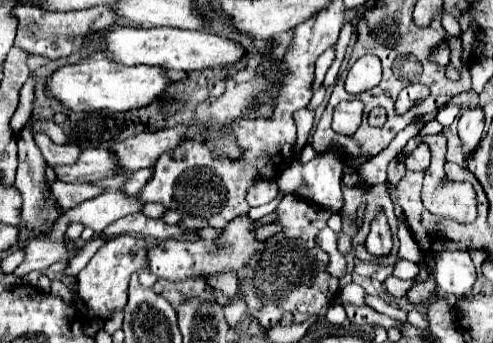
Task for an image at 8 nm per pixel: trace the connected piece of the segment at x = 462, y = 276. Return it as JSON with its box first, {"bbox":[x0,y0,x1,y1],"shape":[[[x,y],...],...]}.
{"bbox":[428,251,476,297],"shape":[[[442,251],[428,259],[428,269],[436,271],[438,289],[444,295],[464,297],[476,283],[476,267],[466,251]]]}

